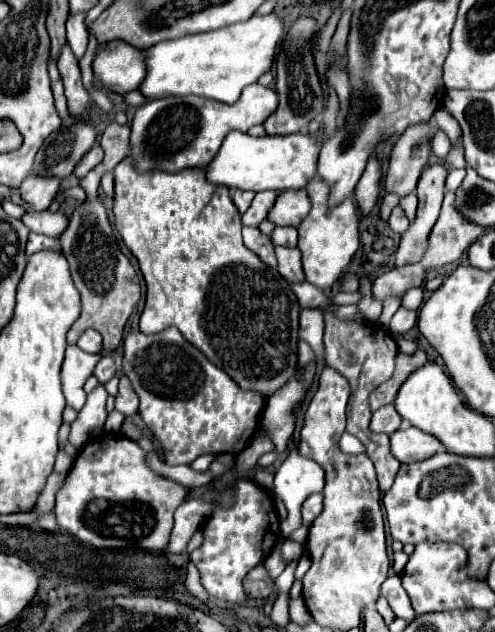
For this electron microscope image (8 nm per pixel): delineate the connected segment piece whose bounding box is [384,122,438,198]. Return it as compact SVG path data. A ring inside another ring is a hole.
M428 122L420 124L420 128L408 128L408 132L404 132L404 136L398 138L384 178L386 192L394 192L400 198L414 192L418 176L430 158L428 142L436 132L438 126Z

